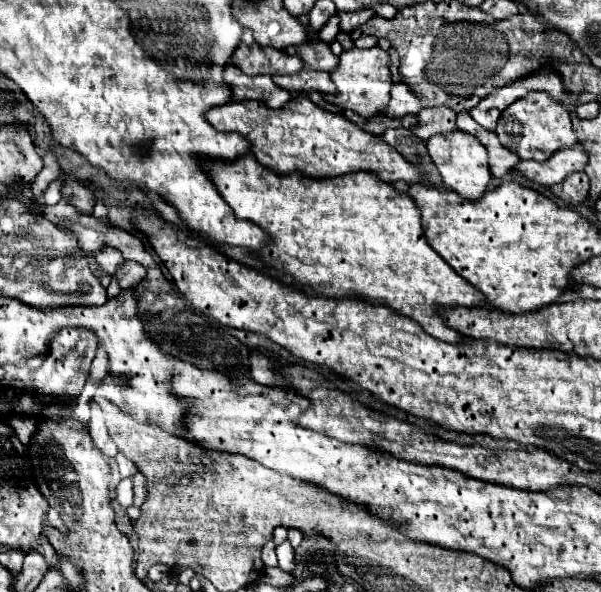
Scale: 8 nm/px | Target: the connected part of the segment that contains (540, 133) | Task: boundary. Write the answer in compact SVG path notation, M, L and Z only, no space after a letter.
M529 92L525 98L505 108L501 120L497 122L495 134L499 136L499 142L505 148L517 152L521 160L537 160L537 162L543 162L555 150L563 146L573 146L577 142L569 112L565 110L563 104L555 102L547 92Z

